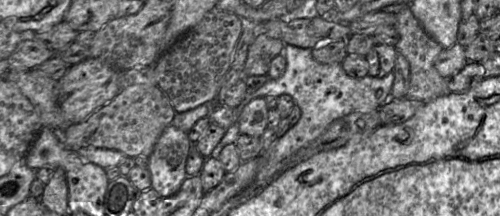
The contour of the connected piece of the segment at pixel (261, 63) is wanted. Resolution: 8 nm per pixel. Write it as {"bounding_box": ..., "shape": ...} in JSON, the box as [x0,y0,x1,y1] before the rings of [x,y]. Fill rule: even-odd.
{"bounding_box":[243,34,284,75],"shape":[[[266,34],[256,36],[248,49],[243,67],[244,75],[267,75],[272,59],[281,53],[284,45],[281,40],[269,37]]]}

